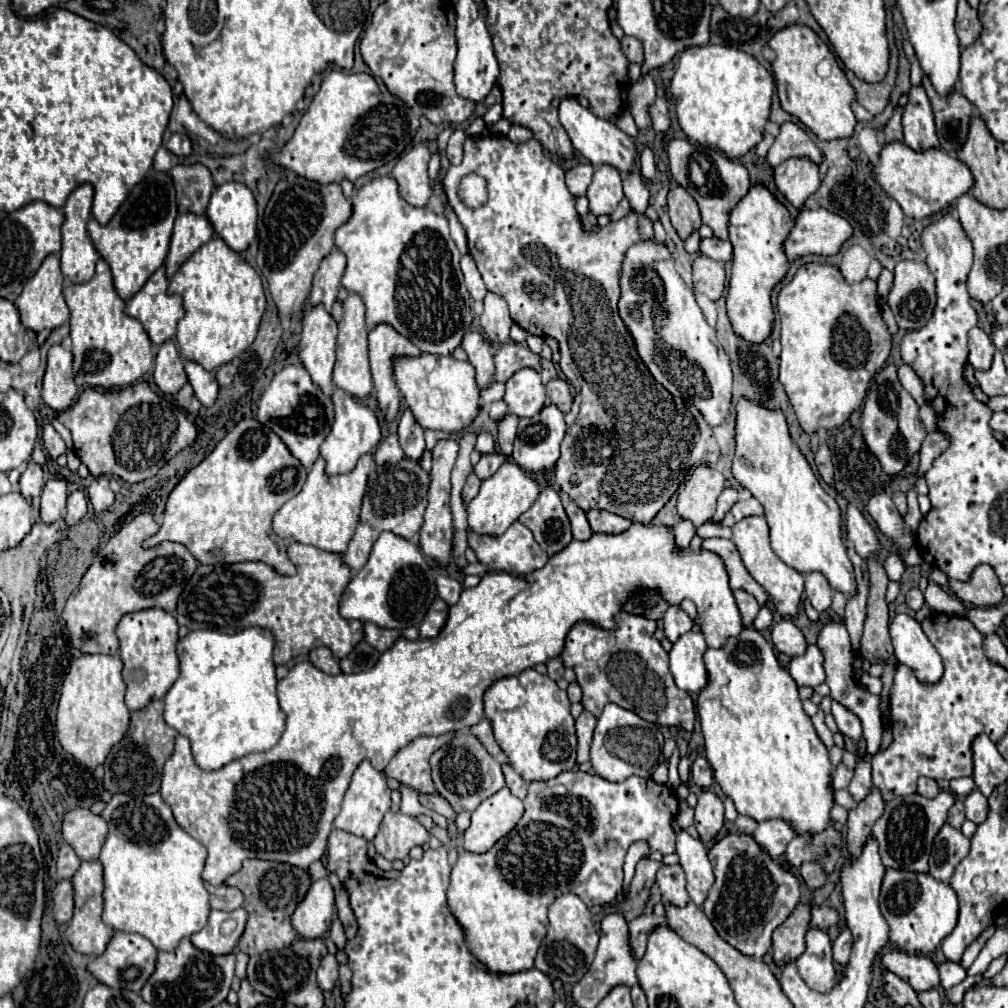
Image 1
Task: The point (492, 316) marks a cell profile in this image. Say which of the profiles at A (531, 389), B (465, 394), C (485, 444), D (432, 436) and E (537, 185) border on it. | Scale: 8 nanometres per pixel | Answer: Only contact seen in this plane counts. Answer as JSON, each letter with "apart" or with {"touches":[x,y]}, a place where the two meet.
{"A":"apart","B":"apart","C":"apart","D":"apart","E":{"touches":[506,303]}}

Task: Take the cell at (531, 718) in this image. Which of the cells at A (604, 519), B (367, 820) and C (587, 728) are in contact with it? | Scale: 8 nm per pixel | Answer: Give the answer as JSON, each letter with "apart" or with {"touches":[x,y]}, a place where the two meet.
{"A":"apart","B":"apart","C":{"touches":[576,740]}}

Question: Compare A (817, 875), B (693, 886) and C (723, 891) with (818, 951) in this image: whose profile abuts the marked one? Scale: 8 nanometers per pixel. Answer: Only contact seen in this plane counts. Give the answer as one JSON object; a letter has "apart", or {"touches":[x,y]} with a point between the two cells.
{"A":"apart","B":"apart","C":"apart"}

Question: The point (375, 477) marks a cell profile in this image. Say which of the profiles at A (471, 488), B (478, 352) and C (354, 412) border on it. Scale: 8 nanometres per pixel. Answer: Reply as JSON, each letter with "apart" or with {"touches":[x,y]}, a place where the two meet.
{"A":"apart","B":"apart","C":"apart"}

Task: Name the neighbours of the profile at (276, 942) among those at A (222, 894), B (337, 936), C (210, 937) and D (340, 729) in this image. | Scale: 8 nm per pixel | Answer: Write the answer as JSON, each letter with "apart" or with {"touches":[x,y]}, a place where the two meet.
{"A":{"touches":[239,890]},"B":"apart","C":{"touches":[245,926]},"D":{"touches":[267,860]}}

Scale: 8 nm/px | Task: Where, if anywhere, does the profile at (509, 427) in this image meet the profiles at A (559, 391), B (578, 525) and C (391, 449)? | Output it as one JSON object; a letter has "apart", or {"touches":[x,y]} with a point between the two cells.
{"A":"apart","B":"apart","C":"apart"}

